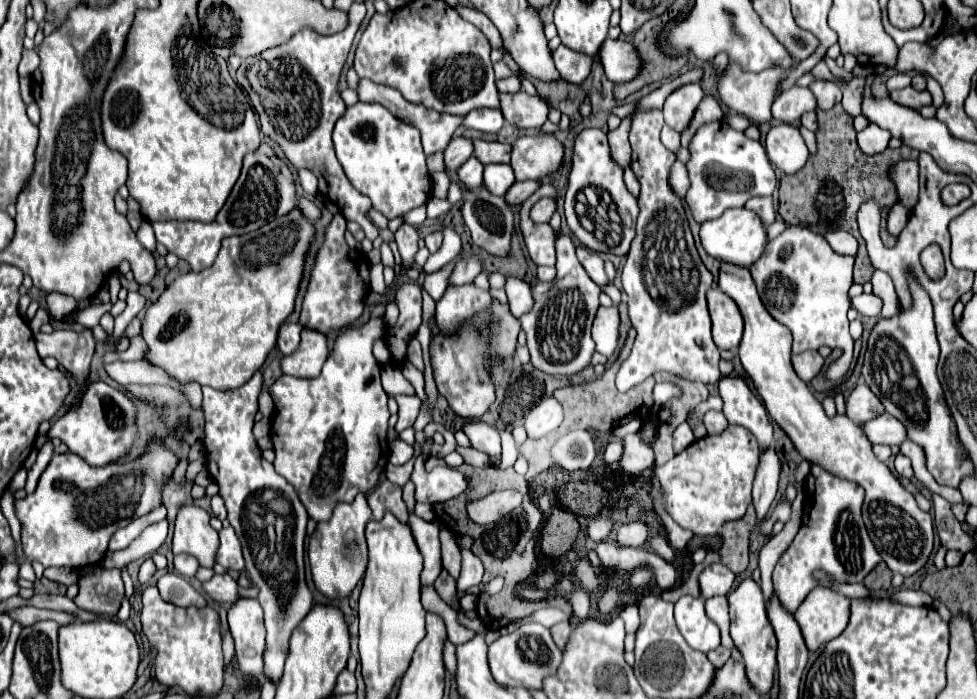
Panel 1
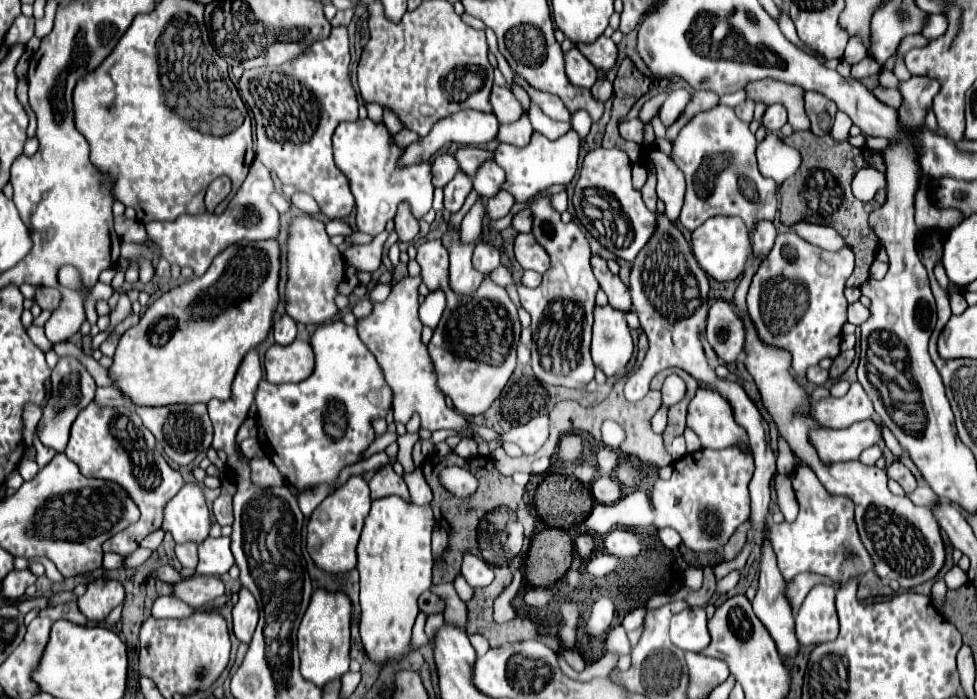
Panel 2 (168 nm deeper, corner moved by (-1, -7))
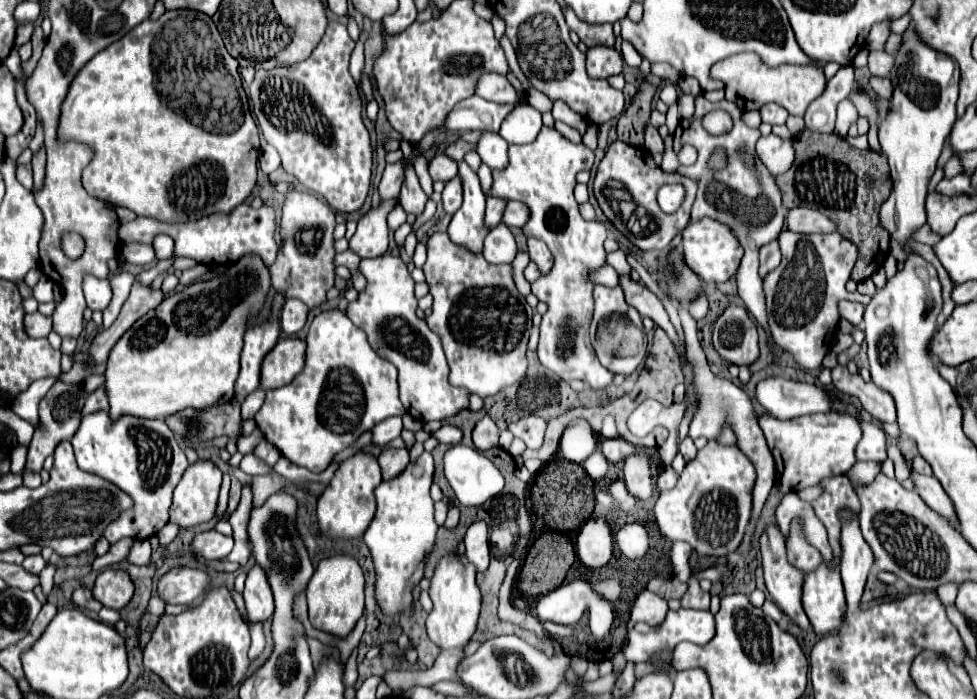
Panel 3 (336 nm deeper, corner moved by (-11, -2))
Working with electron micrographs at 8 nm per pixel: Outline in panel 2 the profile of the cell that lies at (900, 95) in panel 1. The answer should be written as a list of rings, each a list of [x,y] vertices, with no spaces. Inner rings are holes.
[[[874,87],[872,89],[872,93],[876,95],[876,99],[880,99],[882,103],[886,103],[886,105],[890,105],[890,107],[900,107],[900,103],[902,103],[902,97],[900,97],[900,93],[896,91],[896,89],[886,89],[886,87]]]

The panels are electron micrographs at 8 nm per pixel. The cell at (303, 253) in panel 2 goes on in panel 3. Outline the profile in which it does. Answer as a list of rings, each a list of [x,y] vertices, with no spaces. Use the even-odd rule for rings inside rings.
[[[290,184],[288,198],[284,202],[282,218],[280,218],[282,248],[278,252],[276,262],[270,266],[272,288],[278,290],[286,300],[298,298],[310,310],[326,304],[326,292],[334,286],[334,278],[336,278],[336,264],[334,264],[336,248],[332,236],[334,226],[336,226],[334,212],[324,200]]]

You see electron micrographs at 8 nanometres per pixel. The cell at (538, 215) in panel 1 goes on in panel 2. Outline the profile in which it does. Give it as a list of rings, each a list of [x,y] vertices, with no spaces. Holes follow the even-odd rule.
[[[528,209],[518,211],[518,213],[512,217],[512,227],[514,227],[518,233],[530,233],[530,229],[532,229],[532,213],[530,213]]]

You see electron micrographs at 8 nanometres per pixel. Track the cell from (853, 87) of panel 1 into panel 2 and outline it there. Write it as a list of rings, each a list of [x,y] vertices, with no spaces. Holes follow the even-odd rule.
[[[838,111],[838,113],[836,113],[836,119],[834,119],[834,125],[832,125],[832,129],[830,129],[830,135],[832,135],[834,139],[838,139],[838,141],[848,139],[848,131],[850,131],[850,127],[852,127],[850,117],[848,117],[846,113]]]

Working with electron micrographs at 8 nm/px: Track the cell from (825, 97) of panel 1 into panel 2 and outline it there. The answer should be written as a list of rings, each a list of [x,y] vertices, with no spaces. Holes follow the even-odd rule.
[[[806,91],[804,101],[806,101],[806,115],[810,119],[810,131],[814,135],[826,135],[834,123],[836,111],[838,111],[836,103],[816,91]]]

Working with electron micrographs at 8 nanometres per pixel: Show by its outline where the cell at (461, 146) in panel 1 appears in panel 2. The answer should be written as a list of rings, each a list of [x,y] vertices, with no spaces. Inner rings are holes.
[[[442,153],[432,161],[432,175],[434,175],[434,187],[444,187],[448,181],[454,179],[458,173],[458,163],[452,155]]]

